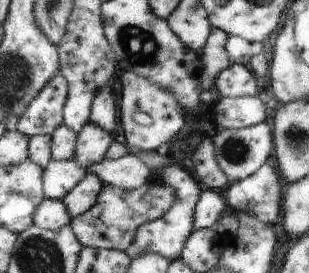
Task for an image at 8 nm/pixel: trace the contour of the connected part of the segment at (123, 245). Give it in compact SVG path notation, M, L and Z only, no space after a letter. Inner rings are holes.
M160 180L151 181L148 185L131 192L107 184L97 206L88 213L75 218L72 227L84 248L130 252L134 247L139 229L144 224L165 216L174 202L173 189Z

